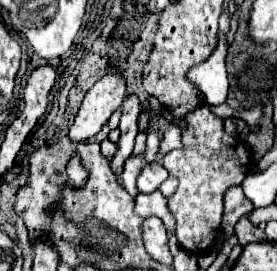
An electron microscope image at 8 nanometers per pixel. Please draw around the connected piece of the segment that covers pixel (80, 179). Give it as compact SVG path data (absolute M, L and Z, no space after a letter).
M72 157L72 161L68 163L68 183L72 183L74 187L82 187L84 181L88 179L88 171L80 165L78 157Z

